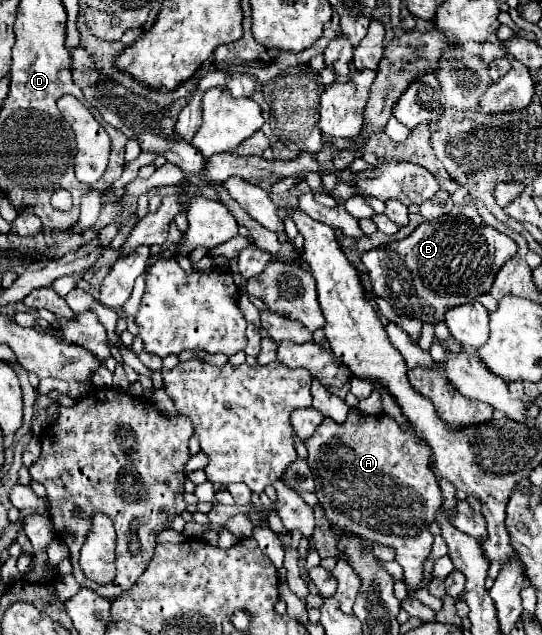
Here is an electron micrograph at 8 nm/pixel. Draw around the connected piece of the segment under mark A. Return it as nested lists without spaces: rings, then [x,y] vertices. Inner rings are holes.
[[[352,408],[344,424],[336,424],[330,418],[324,418],[314,436],[306,442],[306,448],[308,466],[314,472],[314,480],[318,480],[316,496],[328,524],[344,536],[364,536],[364,540],[394,548],[396,562],[404,570],[406,586],[416,590],[422,580],[422,562],[430,554],[434,542],[428,526],[432,524],[436,510],[442,504],[440,486],[430,468],[432,450],[428,444],[420,442],[412,430],[404,432],[398,422],[386,414],[368,416]]]

